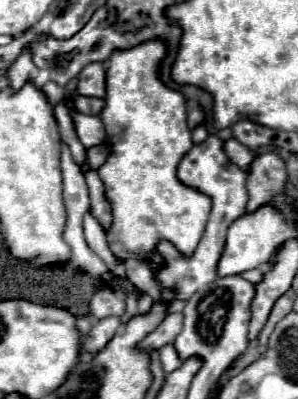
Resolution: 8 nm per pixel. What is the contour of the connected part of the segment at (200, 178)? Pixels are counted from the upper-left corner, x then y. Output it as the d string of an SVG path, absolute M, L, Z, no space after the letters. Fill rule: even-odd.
M209 136L203 144L199 144L199 148L195 146L191 152L185 154L177 170L177 176L181 182L185 182L191 188L197 188L199 192L211 196L213 200L213 208L211 208L205 234L191 258L177 254L177 250L169 242L161 242L161 246L157 248L163 254L167 266L159 270L155 276L159 278L161 286L177 288L177 300L189 300L193 292L197 292L201 286L217 280L217 262L225 248L225 234L227 234L229 222L245 214L245 204L247 204L245 202L245 172L225 156L221 146L223 142L217 136Z

